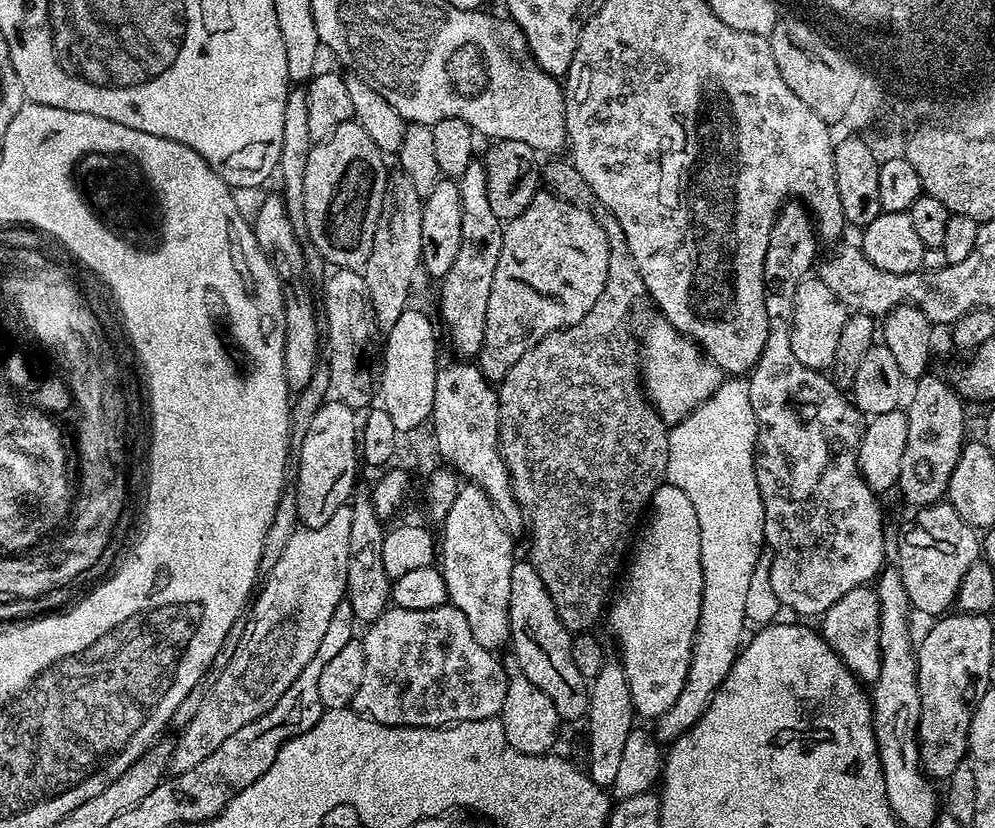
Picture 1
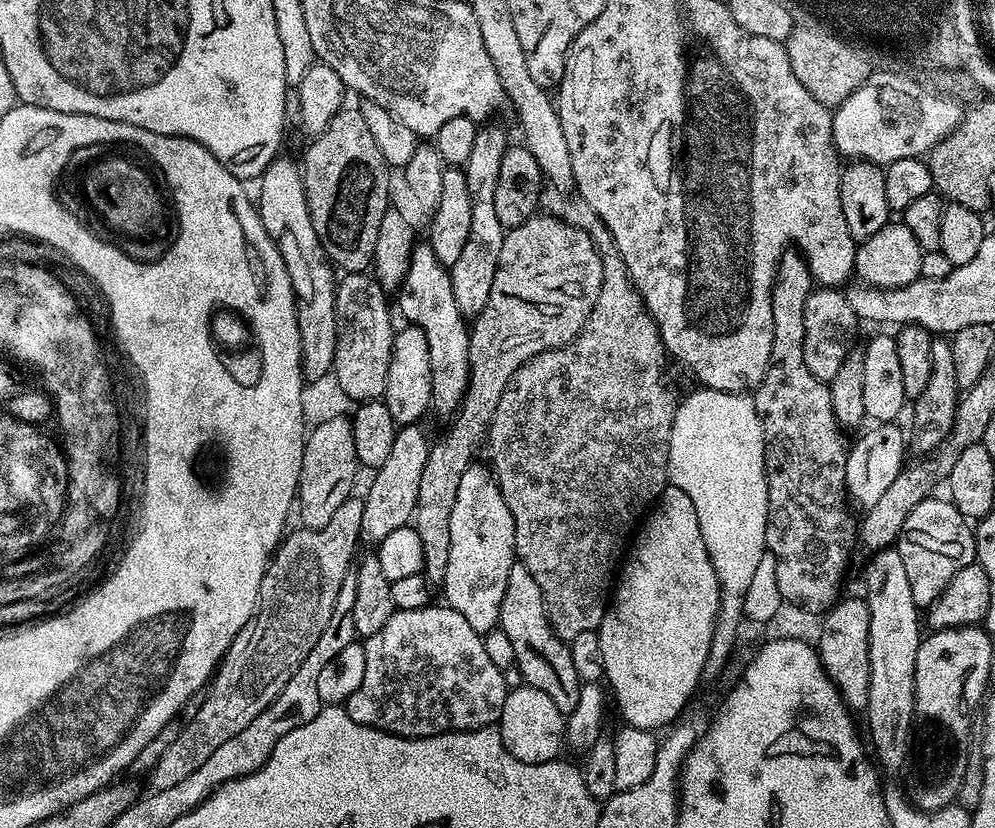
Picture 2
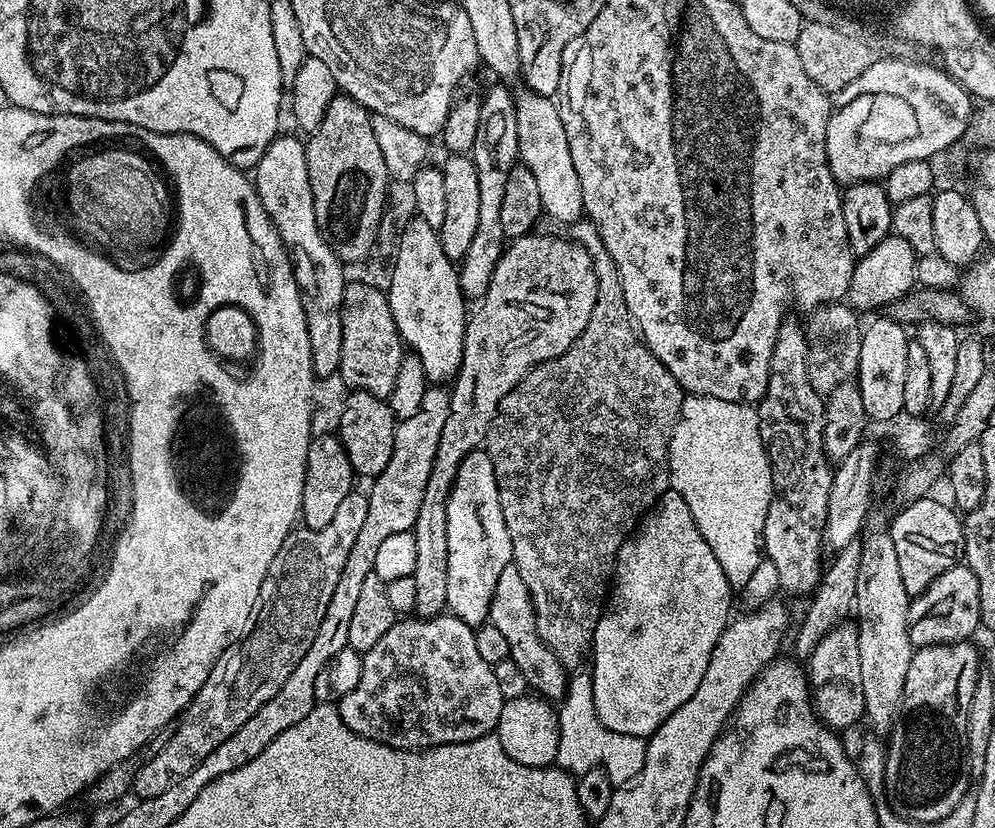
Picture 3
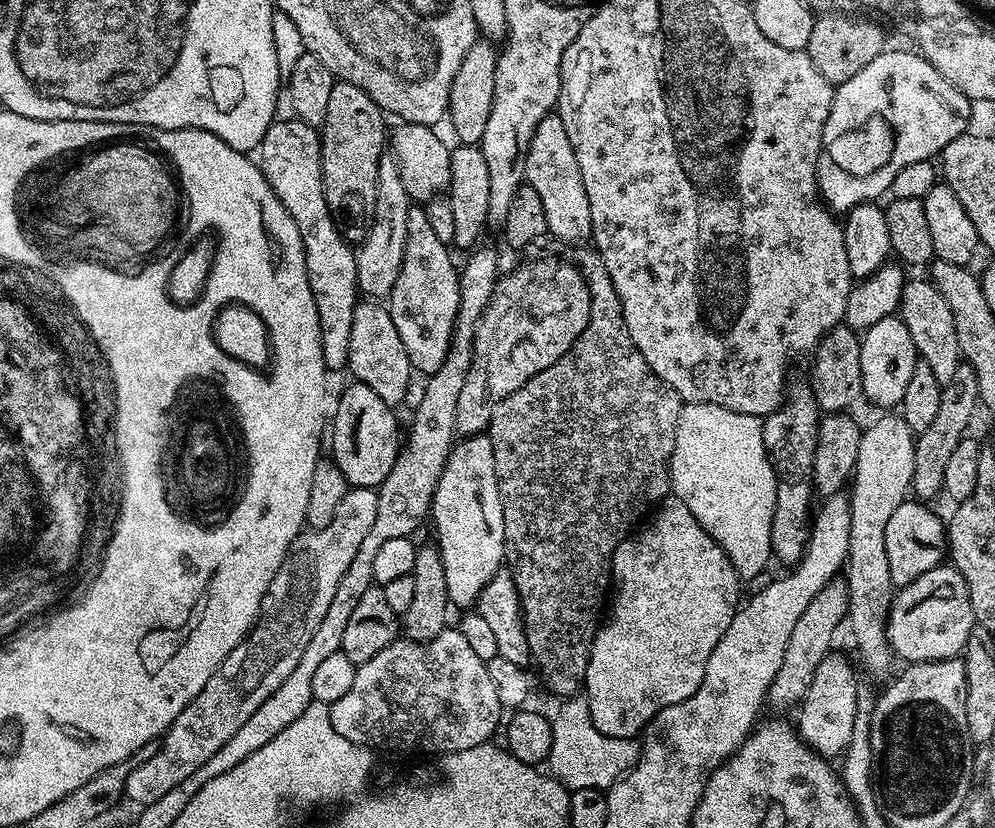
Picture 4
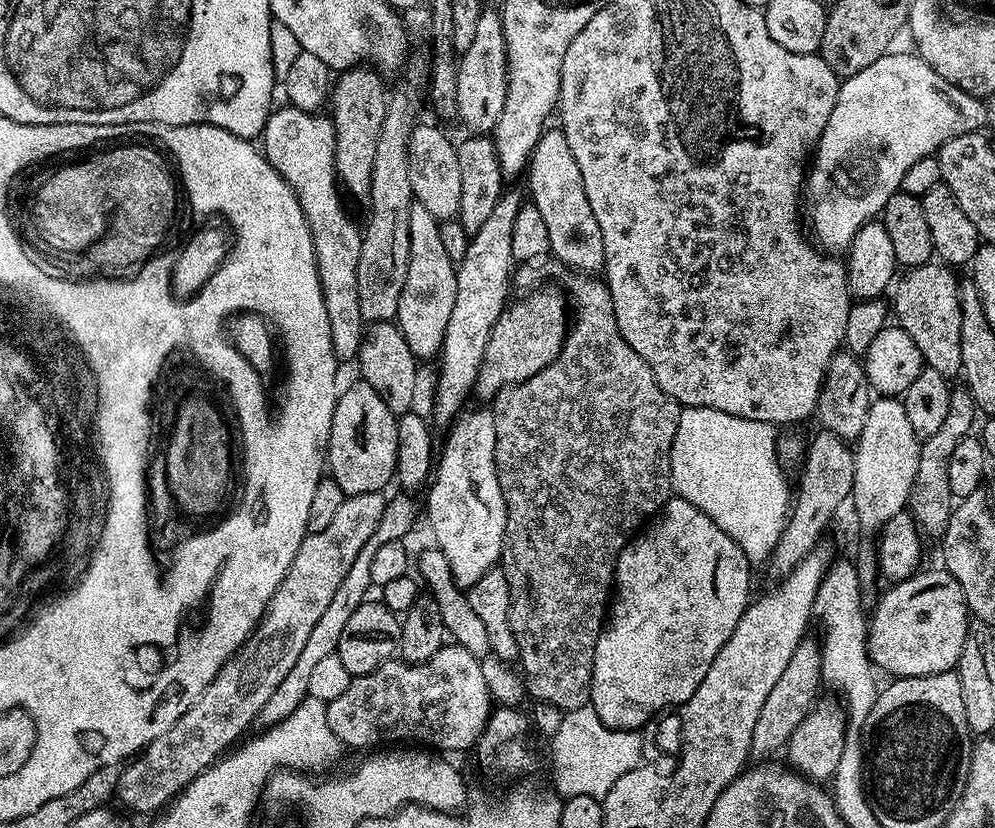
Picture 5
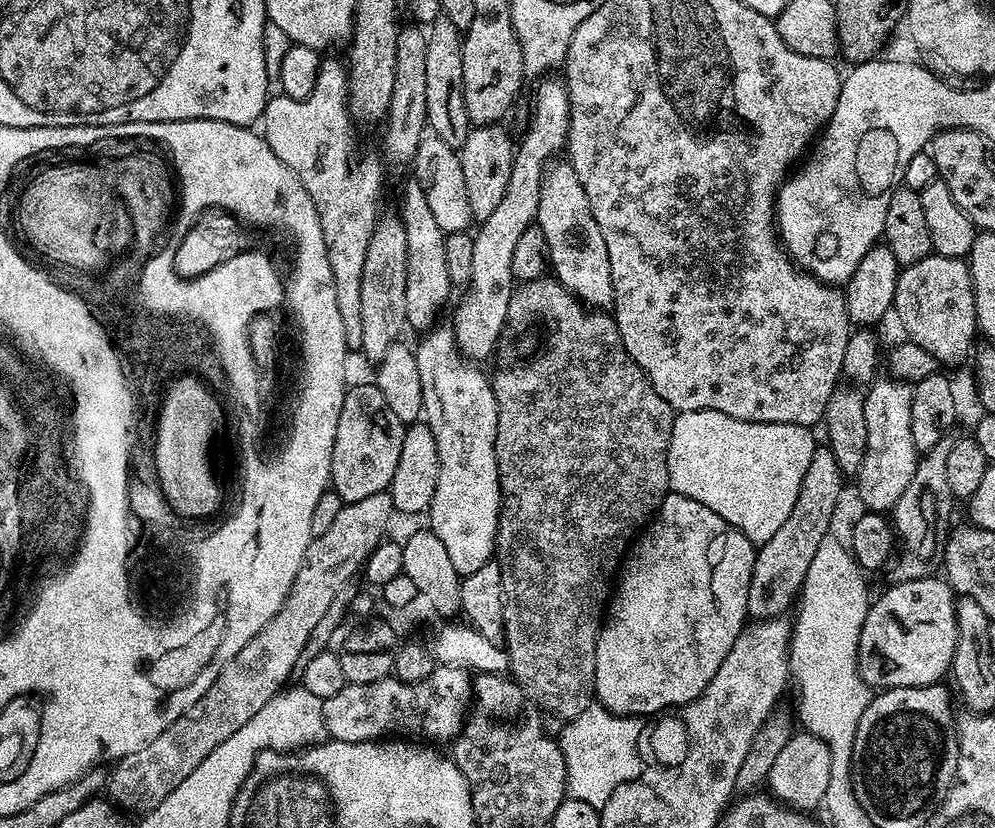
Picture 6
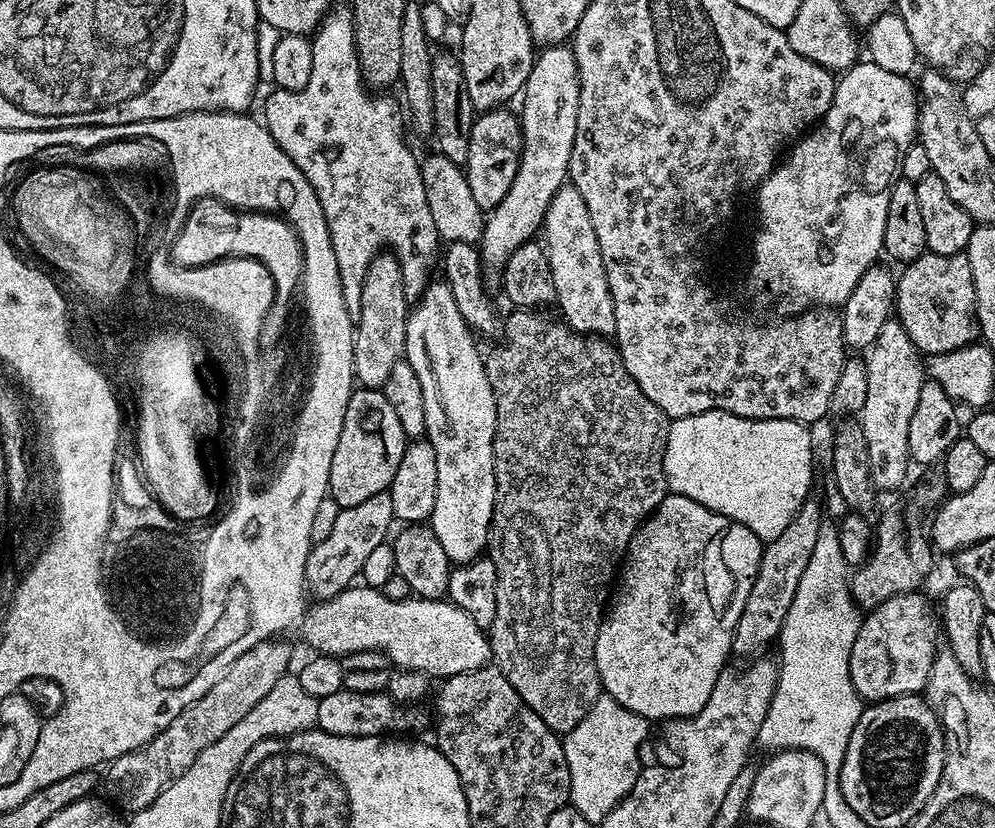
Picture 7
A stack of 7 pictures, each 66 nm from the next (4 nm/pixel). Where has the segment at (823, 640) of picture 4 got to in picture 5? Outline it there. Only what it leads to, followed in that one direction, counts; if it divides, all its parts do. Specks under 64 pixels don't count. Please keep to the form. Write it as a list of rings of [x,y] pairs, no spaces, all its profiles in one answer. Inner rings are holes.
[[[805,638],[794,650],[786,670],[782,670],[774,690],[766,697],[766,706],[762,706],[762,714],[758,714],[758,722],[754,725],[752,735],[751,755],[756,758],[768,758],[771,752],[776,752],[787,745],[788,739],[798,730],[802,718],[806,718],[813,711],[817,703],[816,690],[822,686],[820,675],[820,644]]]

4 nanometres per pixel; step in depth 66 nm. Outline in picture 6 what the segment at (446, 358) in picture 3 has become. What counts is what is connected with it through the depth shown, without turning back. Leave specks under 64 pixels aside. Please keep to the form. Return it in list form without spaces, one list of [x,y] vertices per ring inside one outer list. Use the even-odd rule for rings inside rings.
[[[409,182],[405,186],[404,205],[398,209],[398,215],[404,221],[408,243],[407,325],[418,329],[418,332],[424,332],[437,323],[436,315],[439,314],[440,307],[447,302],[448,295],[454,292],[450,273],[446,270],[446,233],[438,226],[438,221],[434,219],[434,213],[426,202],[426,194],[415,182]]]

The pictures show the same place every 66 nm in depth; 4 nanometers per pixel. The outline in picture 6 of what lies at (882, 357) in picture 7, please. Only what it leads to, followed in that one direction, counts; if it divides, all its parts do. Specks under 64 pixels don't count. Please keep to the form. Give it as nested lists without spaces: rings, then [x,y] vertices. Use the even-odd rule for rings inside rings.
[[[877,378],[872,381],[864,397],[866,410],[866,458],[862,462],[858,473],[860,480],[860,500],[869,512],[887,513],[902,498],[902,490],[910,486],[910,478],[916,473],[918,453],[914,446],[914,437],[910,434],[910,402],[912,390],[907,383],[899,379],[883,380]]]

